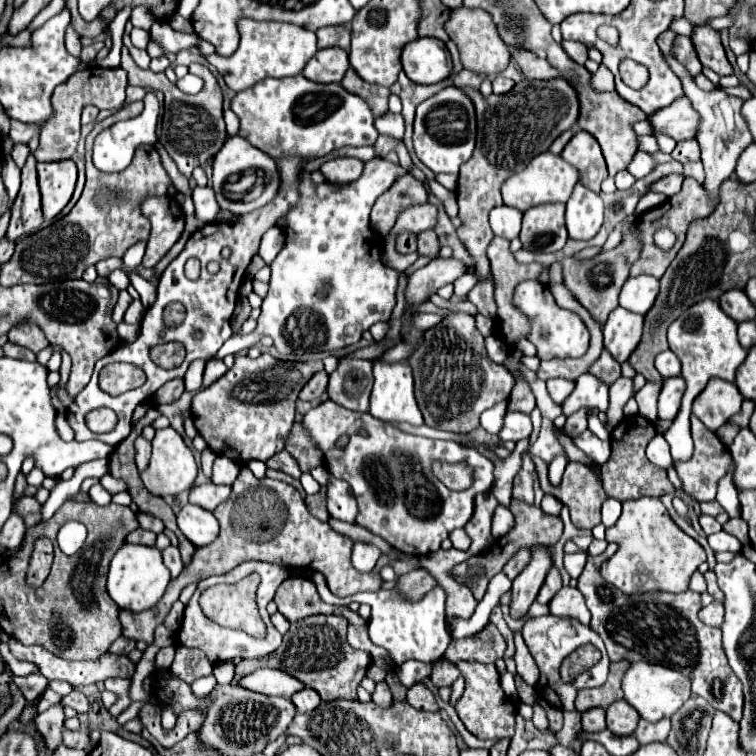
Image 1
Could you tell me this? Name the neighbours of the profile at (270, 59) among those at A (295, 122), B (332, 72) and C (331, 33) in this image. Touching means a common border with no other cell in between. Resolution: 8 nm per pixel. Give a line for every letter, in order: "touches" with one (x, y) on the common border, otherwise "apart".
A: touches (266, 78)
B: touches (309, 60)
C: touches (316, 40)

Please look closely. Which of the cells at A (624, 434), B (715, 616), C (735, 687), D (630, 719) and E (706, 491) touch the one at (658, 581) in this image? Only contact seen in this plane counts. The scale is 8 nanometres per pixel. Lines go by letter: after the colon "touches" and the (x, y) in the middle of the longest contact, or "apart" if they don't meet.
A: touches (641, 497)
B: apart
C: touches (635, 593)
D: apart
E: apart

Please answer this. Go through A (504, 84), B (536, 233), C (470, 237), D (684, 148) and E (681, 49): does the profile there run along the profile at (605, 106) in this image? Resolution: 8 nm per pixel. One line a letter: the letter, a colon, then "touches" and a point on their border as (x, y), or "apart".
A: apart
B: apart
C: touches (576, 95)
D: apart
E: apart

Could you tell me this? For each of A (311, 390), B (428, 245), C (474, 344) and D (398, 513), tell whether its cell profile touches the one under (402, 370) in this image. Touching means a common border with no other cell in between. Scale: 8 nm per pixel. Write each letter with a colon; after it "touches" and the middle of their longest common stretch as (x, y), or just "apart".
A: apart
B: apart
C: touches (414, 391)
D: touches (379, 419)

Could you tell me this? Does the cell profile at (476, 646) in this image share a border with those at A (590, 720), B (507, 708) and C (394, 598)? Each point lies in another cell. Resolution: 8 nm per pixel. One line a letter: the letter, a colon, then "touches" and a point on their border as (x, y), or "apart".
A: apart
B: touches (473, 661)
C: touches (447, 647)

